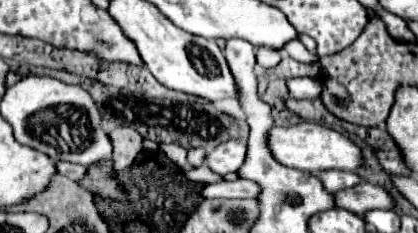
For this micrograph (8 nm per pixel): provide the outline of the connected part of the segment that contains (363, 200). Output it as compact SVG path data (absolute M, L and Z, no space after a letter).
M358 184L354 188L336 192L336 206L338 208L346 208L350 212L356 212L358 216L364 216L370 210L392 210L396 206L396 200L392 198L392 194L380 186L380 184Z

